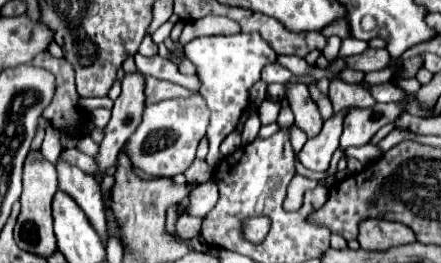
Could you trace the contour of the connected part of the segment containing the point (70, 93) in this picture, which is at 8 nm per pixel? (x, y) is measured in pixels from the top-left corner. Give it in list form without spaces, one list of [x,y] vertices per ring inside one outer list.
[[[41,54],[39,58],[35,58],[31,62],[37,68],[45,68],[51,74],[55,74],[57,80],[57,88],[55,88],[55,96],[51,100],[51,104],[45,108],[43,116],[59,130],[75,130],[77,134],[81,134],[81,124],[83,124],[83,114],[77,108],[77,92],[75,92],[75,74],[73,74],[73,66],[61,58],[53,58],[51,54]]]

